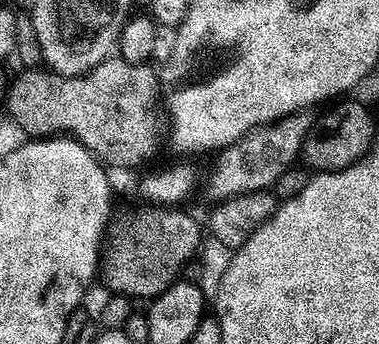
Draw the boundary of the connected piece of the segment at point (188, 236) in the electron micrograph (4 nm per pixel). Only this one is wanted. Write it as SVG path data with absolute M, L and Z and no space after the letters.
M144 205L133 215L111 220L102 251L102 279L104 275L109 292L127 295L136 301L151 301L177 282L179 275L176 274L193 262L195 255L192 254L200 247L200 227L195 217L180 210L184 209Z

